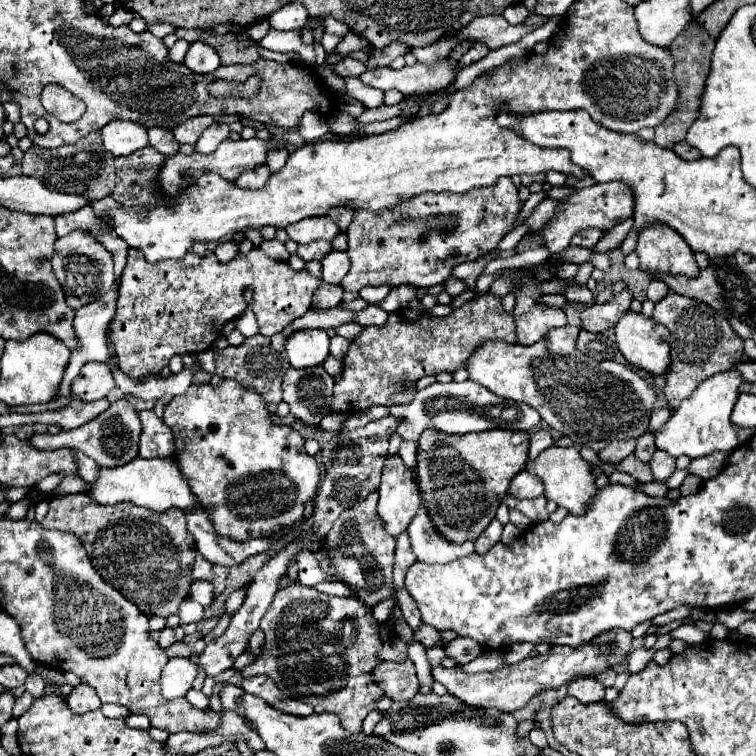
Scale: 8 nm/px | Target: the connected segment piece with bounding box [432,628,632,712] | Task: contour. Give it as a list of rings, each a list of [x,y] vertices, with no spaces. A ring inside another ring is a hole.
[[[612,628],[612,632],[602,632],[592,640],[592,644],[582,644],[580,648],[564,648],[564,646],[550,646],[546,654],[528,656],[518,664],[504,666],[494,672],[478,672],[468,674],[462,666],[434,666],[432,678],[448,688],[452,696],[462,700],[468,706],[476,708],[498,708],[502,712],[514,712],[526,706],[526,702],[544,692],[544,690],[558,690],[562,684],[568,684],[576,676],[596,676],[610,668],[616,668],[624,658],[628,658],[632,650],[632,634],[620,628]]]

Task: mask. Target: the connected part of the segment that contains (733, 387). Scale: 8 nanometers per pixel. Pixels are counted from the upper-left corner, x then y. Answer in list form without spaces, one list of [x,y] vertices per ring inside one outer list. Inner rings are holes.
[[[728,370],[710,376],[704,380],[690,398],[682,400],[680,408],[672,412],[670,420],[656,432],[656,448],[668,452],[670,456],[678,458],[682,454],[690,458],[708,456],[716,450],[732,452],[738,446],[738,440],[730,428],[730,412],[738,400],[740,384],[744,382],[738,370]]]

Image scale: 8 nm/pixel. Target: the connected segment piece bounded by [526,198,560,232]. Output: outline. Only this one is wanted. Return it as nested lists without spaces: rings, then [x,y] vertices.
[[[546,198],[544,202],[540,202],[540,204],[534,208],[534,212],[526,218],[528,228],[530,228],[532,232],[540,230],[548,220],[552,220],[552,216],[556,216],[558,206],[560,206],[560,200],[550,200],[550,198]]]

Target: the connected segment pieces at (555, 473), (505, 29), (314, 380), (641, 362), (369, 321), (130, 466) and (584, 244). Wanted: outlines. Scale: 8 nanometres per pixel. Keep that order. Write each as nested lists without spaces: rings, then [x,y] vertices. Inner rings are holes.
[[[554,444],[550,448],[546,448],[544,452],[540,452],[536,460],[530,460],[524,470],[542,480],[546,500],[556,502],[558,506],[566,508],[570,514],[584,512],[586,504],[596,494],[594,476],[590,474],[590,464],[586,460],[582,460],[580,452],[574,446],[558,446],[558,444]]]
[[[478,16],[476,20],[472,20],[472,24],[468,24],[462,32],[454,34],[460,40],[478,40],[484,42],[490,50],[518,42],[524,34],[536,30],[538,26],[544,24],[544,16],[528,16],[526,24],[508,24],[502,16]]]
[[[314,366],[314,368],[288,368],[282,376],[282,392],[284,392],[284,402],[290,406],[290,412],[302,420],[308,426],[318,426],[322,416],[330,414],[330,404],[332,404],[332,386],[334,386],[334,378],[322,368],[322,366]]]
[[[626,312],[616,324],[616,344],[630,366],[642,368],[652,376],[664,376],[670,368],[670,332],[662,324],[656,324],[652,318]]]
[[[368,306],[362,312],[356,312],[356,322],[360,326],[382,326],[386,323],[389,313],[377,306]]]
[[[130,460],[122,464],[122,468],[100,468],[98,478],[88,488],[88,496],[98,504],[118,504],[118,502],[132,502],[136,506],[150,508],[154,512],[164,512],[168,508],[188,510],[192,508],[198,498],[192,494],[188,482],[182,478],[180,470],[176,468],[174,460]]]
[[[588,228],[584,232],[578,232],[578,236],[572,238],[572,244],[574,246],[580,246],[580,248],[592,248],[600,238],[602,238],[602,232],[600,230]]]

